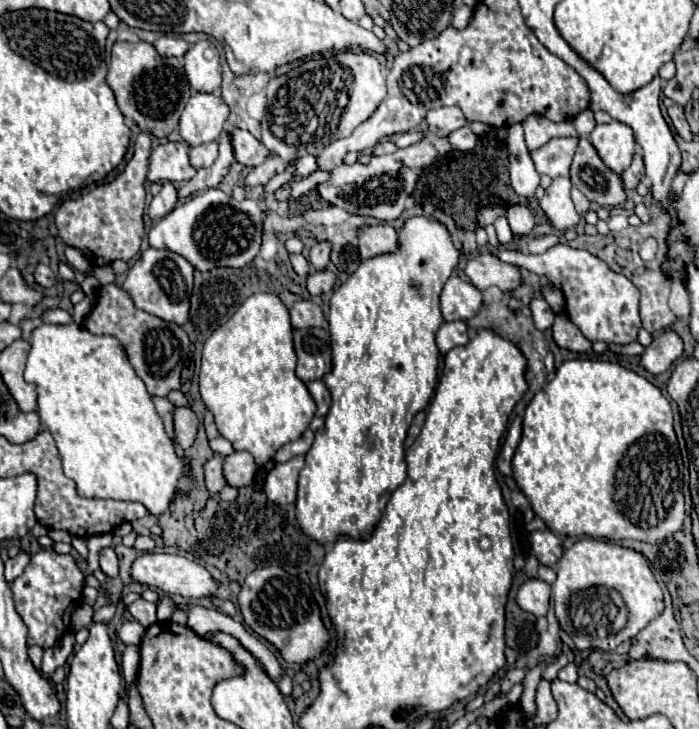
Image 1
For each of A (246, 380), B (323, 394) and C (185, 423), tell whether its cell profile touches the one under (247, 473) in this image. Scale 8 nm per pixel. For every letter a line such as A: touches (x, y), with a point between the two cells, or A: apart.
A: touches (251, 454)
B: apart
C: apart

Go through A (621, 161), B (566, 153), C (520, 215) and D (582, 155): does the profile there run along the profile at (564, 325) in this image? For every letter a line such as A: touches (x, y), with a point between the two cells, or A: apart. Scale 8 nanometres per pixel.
A: apart
B: apart
C: apart
D: apart

